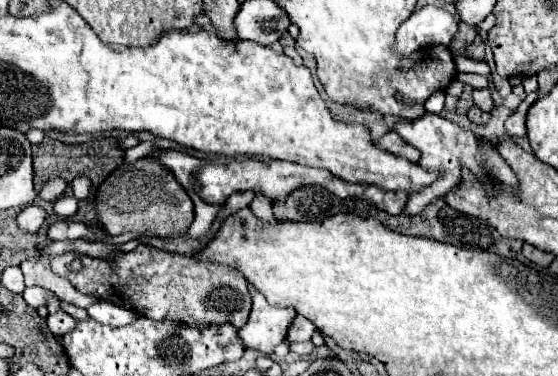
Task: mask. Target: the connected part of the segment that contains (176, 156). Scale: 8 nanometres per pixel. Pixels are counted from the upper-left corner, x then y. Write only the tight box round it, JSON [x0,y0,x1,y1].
[146,150,206,188]

